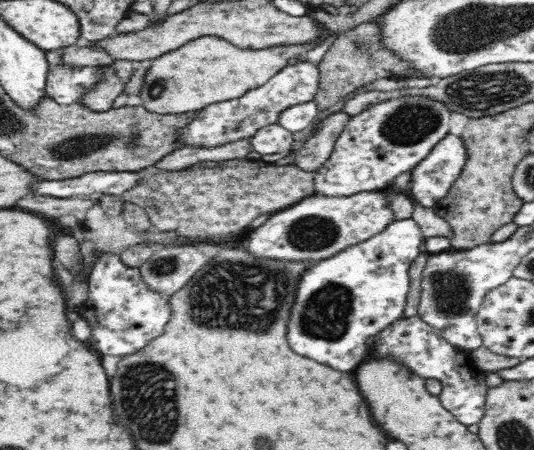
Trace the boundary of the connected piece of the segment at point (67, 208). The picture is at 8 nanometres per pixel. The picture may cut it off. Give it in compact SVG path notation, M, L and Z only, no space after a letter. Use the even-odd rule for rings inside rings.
M36 195L31 198L23 198L17 202L19 208L39 212L47 218L63 218L63 216L73 216L79 221L85 221L86 212L93 206L100 204L100 200L75 198L51 198L51 196Z

